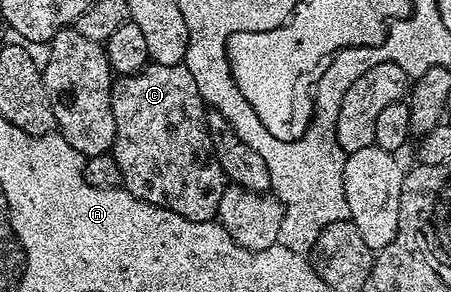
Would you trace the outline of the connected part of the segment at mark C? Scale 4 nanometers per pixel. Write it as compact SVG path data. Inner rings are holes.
M155 62L135 74L115 77L112 88L112 116L116 120L113 155L123 172L122 186L132 196L153 206L176 212L188 220L209 222L217 219L220 196L228 179L214 155L214 145L208 132L208 107L202 101L200 88L192 80L185 64L169 66Z

